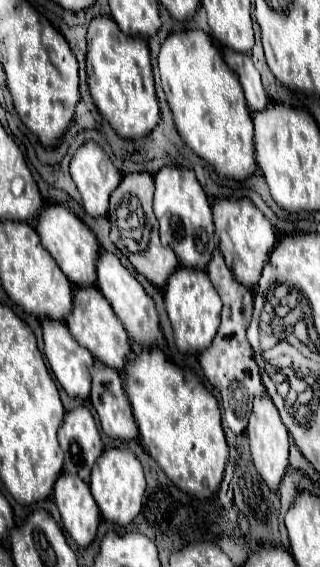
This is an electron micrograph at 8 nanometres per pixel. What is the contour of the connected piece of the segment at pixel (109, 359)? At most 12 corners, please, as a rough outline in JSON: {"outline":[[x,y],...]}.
{"outline":[[75,288],[65,320],[95,360],[123,370],[133,344],[93,288]]}

